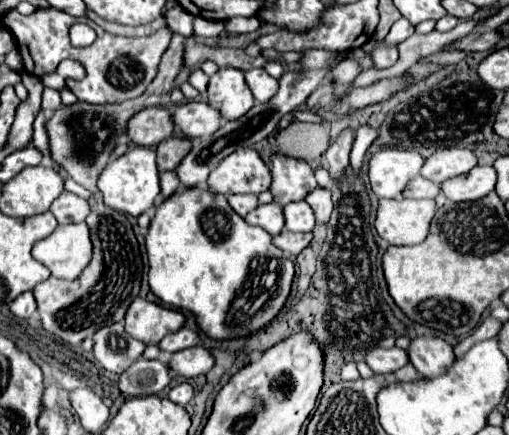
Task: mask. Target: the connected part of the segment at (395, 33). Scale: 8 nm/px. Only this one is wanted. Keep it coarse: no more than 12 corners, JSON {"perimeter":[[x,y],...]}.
{"perimeter":[[405,18],[391,26],[385,42],[397,46],[415,32]]}

